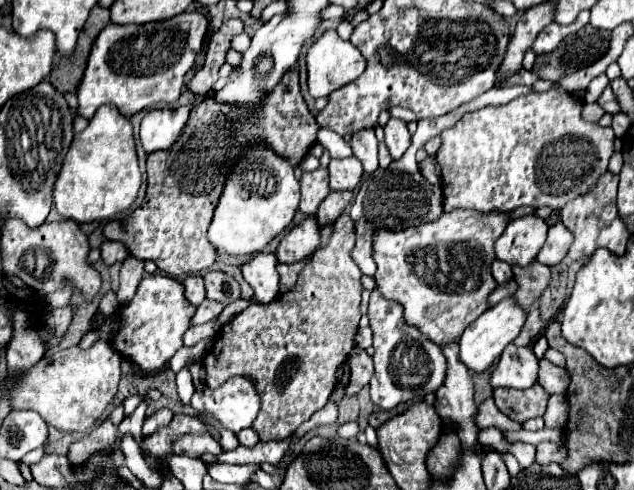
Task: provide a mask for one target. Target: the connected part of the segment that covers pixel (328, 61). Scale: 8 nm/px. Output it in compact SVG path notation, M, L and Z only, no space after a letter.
M327 31L319 37L307 51L307 71L309 71L309 93L311 97L325 97L331 95L335 89L351 83L365 71L365 57L351 41L343 41L337 31Z

